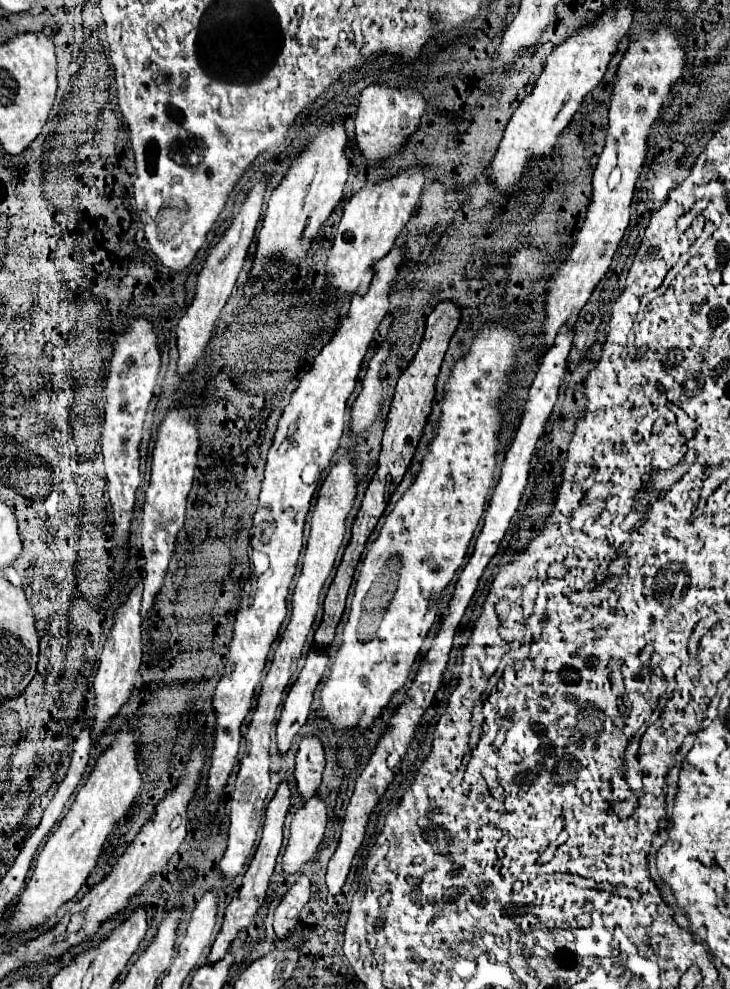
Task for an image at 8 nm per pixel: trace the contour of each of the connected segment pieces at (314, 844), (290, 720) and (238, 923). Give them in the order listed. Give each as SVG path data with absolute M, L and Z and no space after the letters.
M317 796L305 806L299 806L293 822L289 844L283 854L283 870L287 874L297 874L313 858L319 844L323 842L327 826L327 804Z
M311 648L307 662L305 662L305 668L301 670L293 688L289 690L281 718L277 722L277 750L281 756L285 756L291 750L295 736L299 734L301 726L309 718L313 692L315 692L317 684L321 682L321 676L323 676L327 662L329 662L327 650Z
M283 782L279 788L277 788L277 794L275 798L269 802L269 808L267 808L267 814L265 814L265 822L263 822L263 834L261 834L261 844L243 876L243 882L241 882L241 888L235 892L231 904L227 906L225 910L225 920L223 920L223 928L219 932L219 936L215 938L213 942L213 948L211 948L211 954L207 958L207 964L215 964L219 962L231 948L231 942L237 938L237 934L245 928L249 928L253 916L257 914L257 910L261 908L261 904L265 902L265 892L267 892L267 886L269 886L269 878L273 874L273 868L275 868L275 860L277 860L277 854L279 854L279 848L281 848L281 842L283 842L283 822L285 822L285 816L287 816L287 808L289 808L289 786Z

